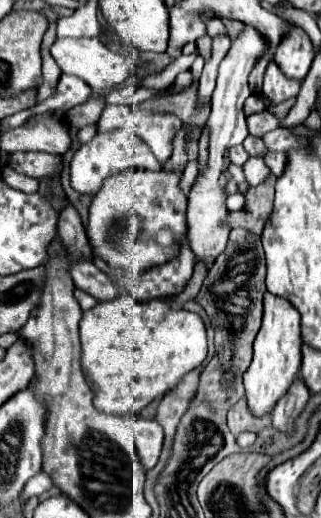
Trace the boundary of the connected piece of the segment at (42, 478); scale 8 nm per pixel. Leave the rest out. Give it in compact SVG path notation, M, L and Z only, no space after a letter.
M39 471L37 473L37 477L33 477L31 481L29 481L29 485L25 485L25 499L29 499L29 497L33 497L33 495L41 495L41 493L45 493L47 489L51 489L53 487L53 483L49 481L49 475L47 473L43 473L43 471Z

